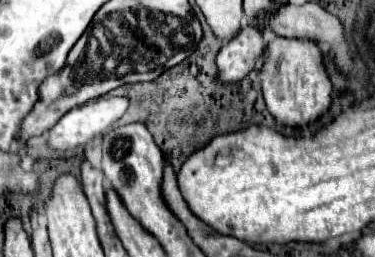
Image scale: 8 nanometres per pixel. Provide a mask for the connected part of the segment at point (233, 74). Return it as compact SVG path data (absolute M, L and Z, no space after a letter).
M244 26L242 32L228 44L224 44L216 56L216 82L234 84L254 70L256 58L264 48L264 38L258 30Z

